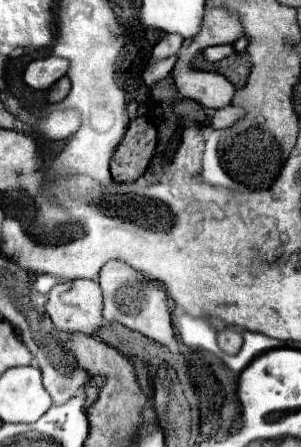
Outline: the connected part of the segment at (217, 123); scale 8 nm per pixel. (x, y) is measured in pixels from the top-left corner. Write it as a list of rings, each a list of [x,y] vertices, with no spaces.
[[[227,106],[223,110],[217,110],[211,116],[211,128],[231,128],[235,122],[245,118],[245,110],[239,106]]]

